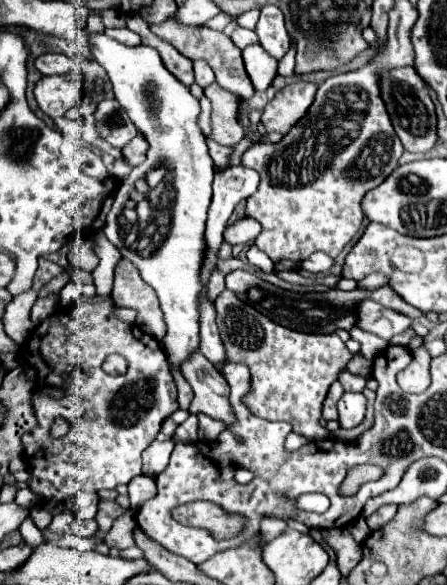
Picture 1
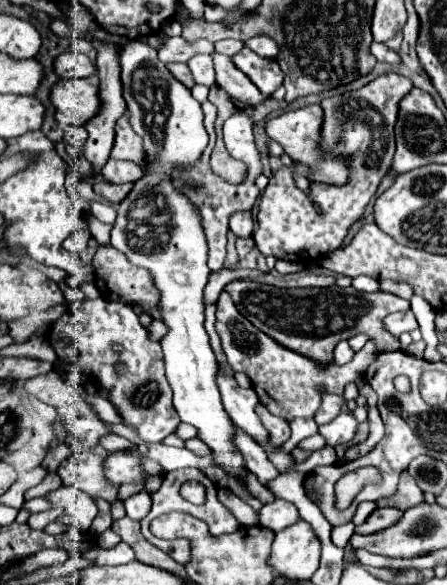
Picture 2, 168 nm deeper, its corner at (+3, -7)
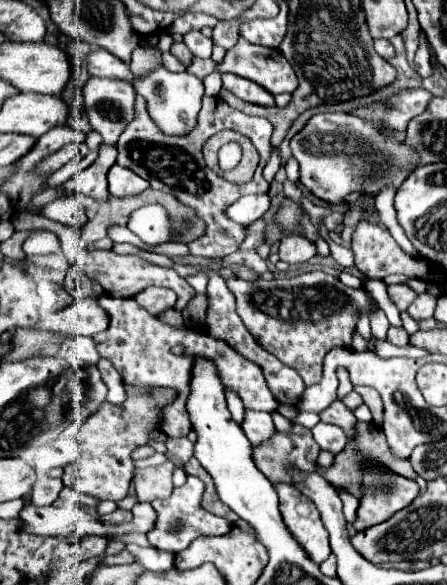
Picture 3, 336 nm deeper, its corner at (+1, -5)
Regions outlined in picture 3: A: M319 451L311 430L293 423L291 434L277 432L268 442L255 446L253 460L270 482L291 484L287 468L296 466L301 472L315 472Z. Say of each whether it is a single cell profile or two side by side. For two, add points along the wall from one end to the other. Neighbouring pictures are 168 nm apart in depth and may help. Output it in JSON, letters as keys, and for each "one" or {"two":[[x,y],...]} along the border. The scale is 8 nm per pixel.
{"A":"one"}

